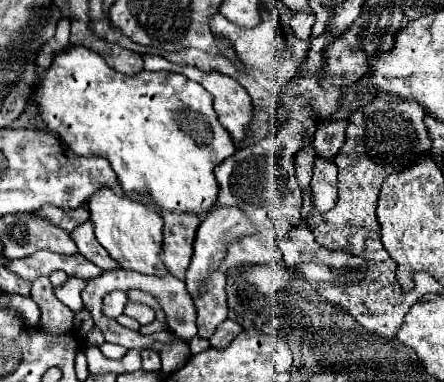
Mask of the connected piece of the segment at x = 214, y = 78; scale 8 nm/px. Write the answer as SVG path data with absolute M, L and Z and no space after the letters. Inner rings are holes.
M145 54L145 70L169 70L169 72L179 72L179 74L185 74L187 78L199 82L211 96L213 96L213 108L219 116L219 122L221 126L235 138L235 140L241 140L245 138L245 132L247 132L247 126L251 122L251 116L253 116L253 106L251 106L251 98L247 94L247 90L231 76L225 76L221 72L203 72L201 68L197 66L181 66L181 64L173 64L169 60L165 60L163 56L157 56L157 54Z

